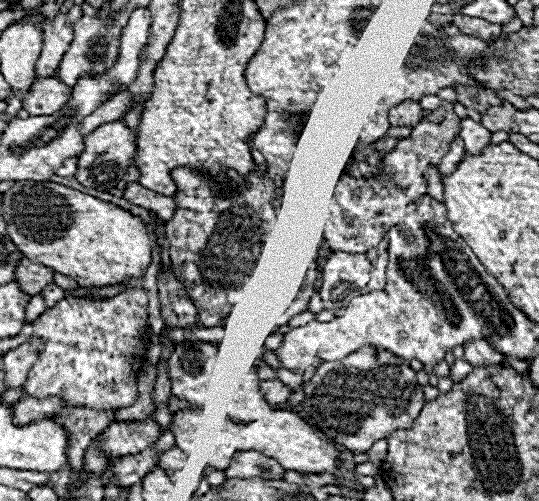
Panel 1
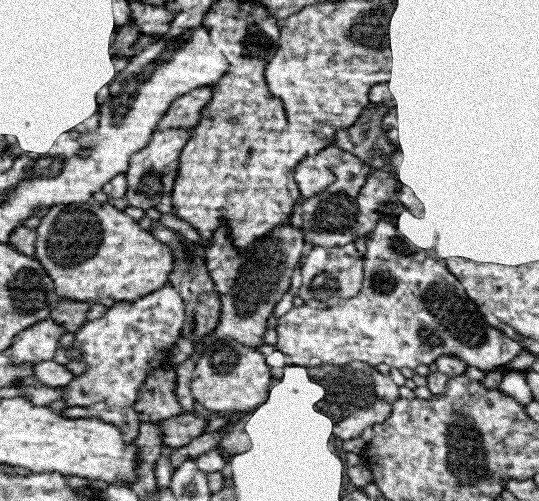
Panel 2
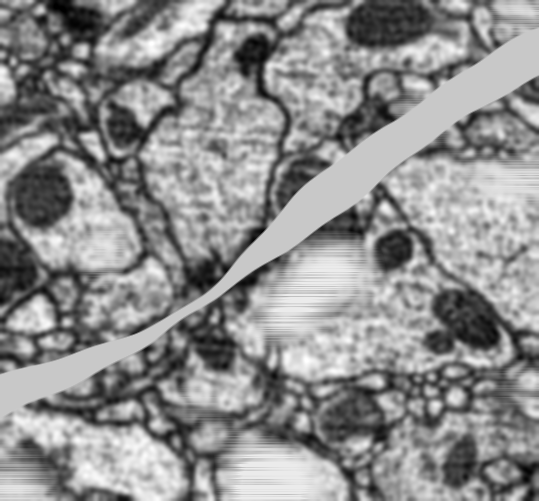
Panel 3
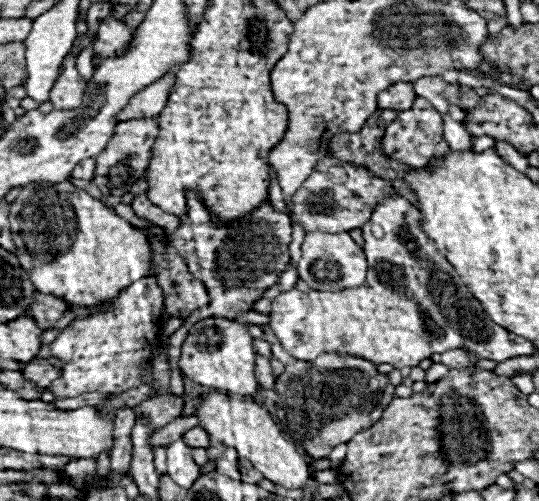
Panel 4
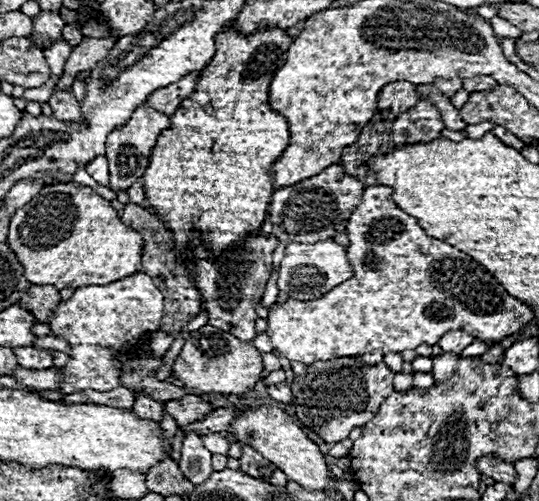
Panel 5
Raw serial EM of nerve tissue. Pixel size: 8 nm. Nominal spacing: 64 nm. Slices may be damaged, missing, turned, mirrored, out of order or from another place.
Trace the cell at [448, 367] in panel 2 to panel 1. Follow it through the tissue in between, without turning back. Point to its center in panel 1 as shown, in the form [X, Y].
[478, 353]

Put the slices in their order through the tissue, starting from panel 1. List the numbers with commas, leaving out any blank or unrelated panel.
1, 4, 2, 5, 3

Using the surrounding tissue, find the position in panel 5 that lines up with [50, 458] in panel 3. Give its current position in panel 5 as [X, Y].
[32, 441]

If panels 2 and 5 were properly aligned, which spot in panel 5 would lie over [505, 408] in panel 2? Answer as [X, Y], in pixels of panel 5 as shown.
[505, 384]

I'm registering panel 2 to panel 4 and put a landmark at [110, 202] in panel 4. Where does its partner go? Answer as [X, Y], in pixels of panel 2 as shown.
[139, 217]

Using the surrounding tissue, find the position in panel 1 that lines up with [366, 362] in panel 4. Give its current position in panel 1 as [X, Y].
[395, 360]

